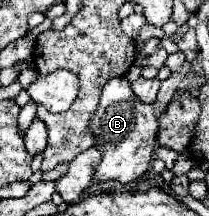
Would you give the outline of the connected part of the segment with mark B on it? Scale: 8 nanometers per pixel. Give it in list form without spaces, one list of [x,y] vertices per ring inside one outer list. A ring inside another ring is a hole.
[[[185,61],[179,73],[173,73],[169,79],[163,81],[159,97],[155,103],[143,103],[135,97],[135,93],[129,87],[129,81],[125,77],[115,77],[105,83],[101,91],[101,103],[95,111],[93,119],[93,133],[97,137],[95,145],[103,149],[103,161],[99,163],[99,171],[95,173],[95,183],[99,181],[121,181],[131,183],[137,177],[141,177],[149,161],[153,159],[153,147],[155,147],[155,135],[157,135],[157,117],[167,109],[169,101],[175,95],[175,89],[179,89],[181,79],[191,71],[191,63]]]

